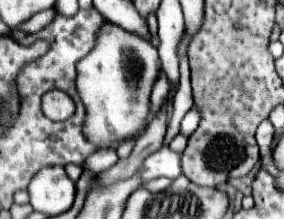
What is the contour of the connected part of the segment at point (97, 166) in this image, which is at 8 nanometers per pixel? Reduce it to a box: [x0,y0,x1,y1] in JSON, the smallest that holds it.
[83,149,118,174]

